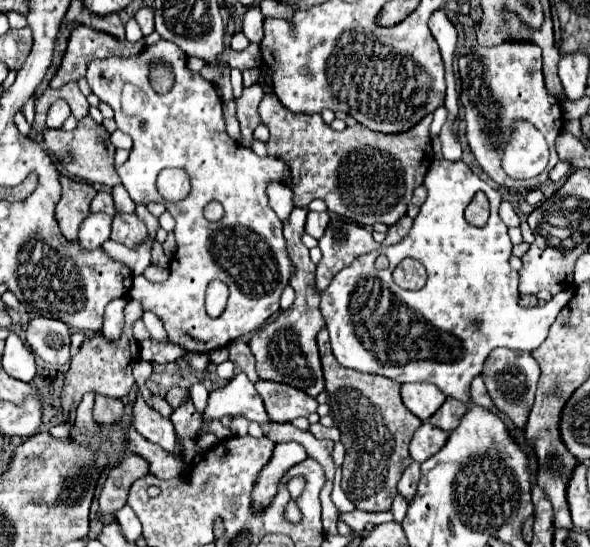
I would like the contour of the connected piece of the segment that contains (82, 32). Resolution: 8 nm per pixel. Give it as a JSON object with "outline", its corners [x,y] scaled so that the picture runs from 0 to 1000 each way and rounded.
{"outline":[[[131,44],[120,55],[114,73],[114,91],[107,99],[107,113],[83,150],[83,161],[103,161],[120,146],[134,146],[144,139],[147,117],[161,106],[185,102],[219,102],[239,95],[239,77],[202,77],[188,62],[175,62],[168,55],[154,55],[147,44]]]}

